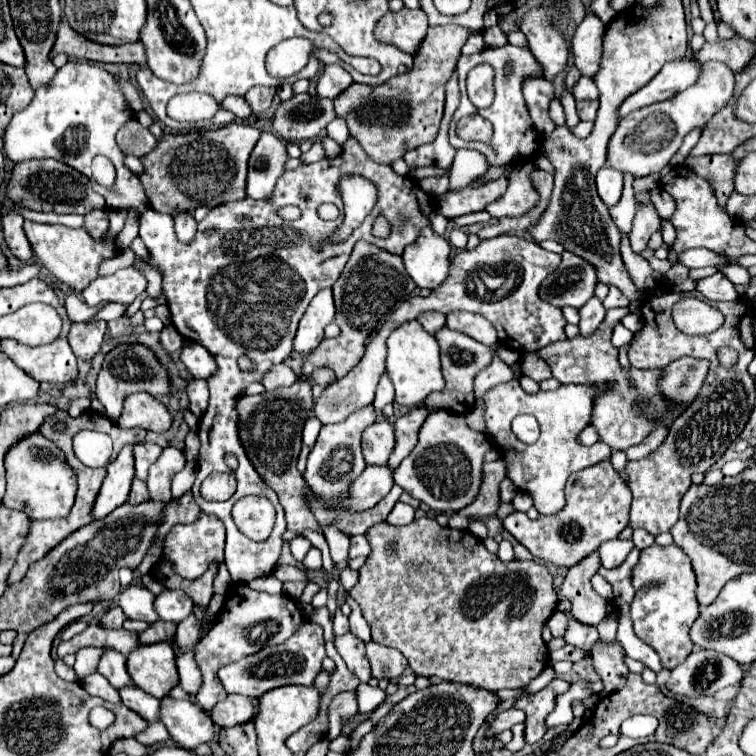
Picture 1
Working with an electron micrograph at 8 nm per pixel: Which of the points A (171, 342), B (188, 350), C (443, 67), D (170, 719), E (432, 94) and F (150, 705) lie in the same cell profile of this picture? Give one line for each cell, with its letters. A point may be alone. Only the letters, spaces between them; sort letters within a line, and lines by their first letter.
A
B
C E
D
F

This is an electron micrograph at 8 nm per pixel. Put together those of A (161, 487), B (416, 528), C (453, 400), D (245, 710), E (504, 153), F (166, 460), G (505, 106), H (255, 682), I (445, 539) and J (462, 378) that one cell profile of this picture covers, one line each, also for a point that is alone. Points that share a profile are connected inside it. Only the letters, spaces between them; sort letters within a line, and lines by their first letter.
A F
B I
C J
D
E G
H

